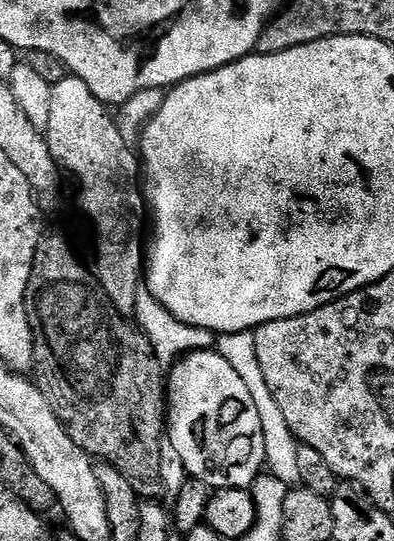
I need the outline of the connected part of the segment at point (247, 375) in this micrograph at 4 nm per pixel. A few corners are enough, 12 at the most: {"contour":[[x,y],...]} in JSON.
{"contour":[[222,334],[215,349],[247,384],[263,423],[268,473],[301,481],[294,438],[263,380],[255,336]]}

